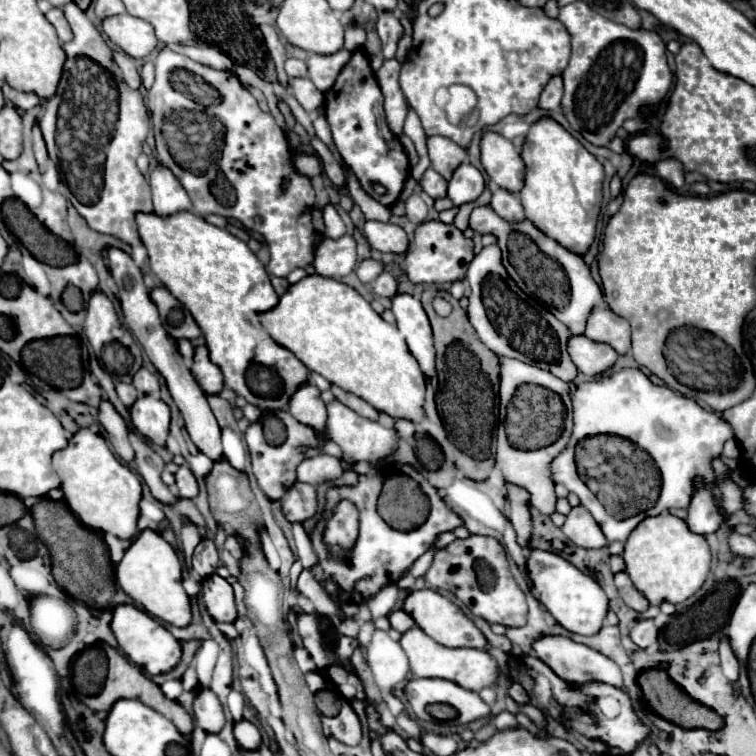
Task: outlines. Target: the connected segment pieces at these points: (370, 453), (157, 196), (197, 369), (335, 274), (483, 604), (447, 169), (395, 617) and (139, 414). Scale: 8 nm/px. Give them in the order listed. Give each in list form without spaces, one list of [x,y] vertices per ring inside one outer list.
[[[339,401],[329,403],[327,411],[329,411],[327,431],[325,431],[325,435],[317,435],[319,447],[323,447],[323,439],[331,439],[343,449],[343,457],[349,459],[351,463],[367,461],[371,465],[377,465],[379,461],[383,461],[385,457],[389,457],[397,451],[397,435],[393,429],[385,429],[377,421],[367,421],[365,417],[359,417],[355,411],[347,409],[347,405],[343,405]]]
[[[157,165],[149,171],[149,185],[153,191],[153,207],[159,217],[191,211],[191,199],[187,197],[187,191],[165,165]]]
[[[195,347],[195,355],[193,355],[193,365],[191,365],[191,373],[195,375],[197,383],[201,385],[201,389],[207,395],[219,393],[223,389],[223,375],[219,371],[219,367],[215,363],[211,363],[207,347]]]
[[[351,235],[341,237],[339,241],[325,237],[315,251],[315,271],[321,277],[339,279],[353,271],[357,261],[357,243]]]
[[[469,535],[467,539],[455,539],[451,545],[437,549],[425,581],[435,589],[451,591],[463,605],[471,609],[473,615],[485,619],[487,623],[499,623],[505,627],[521,627],[527,621],[527,601],[525,593],[515,583],[505,549],[493,537]]]
[[[435,135],[427,139],[427,149],[429,149],[429,159],[431,167],[441,173],[445,179],[453,177],[453,171],[467,161],[467,151],[459,145],[455,145],[451,139]]]
[[[393,611],[391,615],[389,615],[389,621],[391,621],[391,627],[393,629],[397,629],[399,633],[405,633],[405,631],[409,631],[411,627],[415,627],[415,621],[405,613],[405,611]]]
[[[143,395],[129,407],[129,413],[135,429],[141,435],[157,445],[165,445],[171,417],[169,407],[161,399],[155,399],[153,395]]]

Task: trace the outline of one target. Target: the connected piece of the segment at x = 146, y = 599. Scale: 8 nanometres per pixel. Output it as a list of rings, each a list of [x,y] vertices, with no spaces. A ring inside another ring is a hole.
[[[151,529],[139,533],[139,537],[131,543],[131,547],[125,551],[125,557],[117,565],[117,581],[121,589],[149,615],[175,627],[187,627],[191,621],[191,603],[181,585],[181,573],[183,567],[175,549],[157,531]]]

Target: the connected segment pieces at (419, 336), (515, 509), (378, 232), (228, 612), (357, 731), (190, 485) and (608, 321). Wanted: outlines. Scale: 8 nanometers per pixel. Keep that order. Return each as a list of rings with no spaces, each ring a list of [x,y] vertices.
[[[395,295],[391,311],[397,317],[397,329],[405,335],[409,351],[419,361],[427,381],[435,371],[435,347],[427,313],[417,295]]]
[[[505,483],[507,501],[509,501],[509,521],[517,531],[517,543],[529,547],[531,541],[531,511],[529,511],[529,493],[519,485]]]
[[[367,221],[365,237],[371,249],[381,251],[381,253],[405,253],[409,249],[407,233],[399,225],[393,225],[393,223]]]
[[[217,574],[206,578],[202,583],[199,597],[215,621],[233,623],[237,619],[233,589],[226,579]]]
[[[345,703],[343,705],[343,711],[339,713],[337,719],[329,719],[329,729],[331,729],[331,735],[345,743],[345,745],[357,745],[363,737],[363,729],[361,729],[361,721],[359,717],[355,715],[355,711],[351,709],[351,703]]]
[[[187,465],[179,467],[179,471],[175,473],[175,481],[179,487],[179,497],[193,499],[197,495],[197,481],[195,481],[195,477]]]
[[[595,307],[585,329],[585,337],[611,345],[619,355],[631,353],[631,325],[609,309]]]

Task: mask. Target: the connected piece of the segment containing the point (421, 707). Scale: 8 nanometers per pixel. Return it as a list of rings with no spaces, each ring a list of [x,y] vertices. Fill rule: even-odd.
[[[411,679],[405,687],[411,713],[419,720],[435,721],[425,707],[445,703],[457,709],[457,717],[447,725],[467,725],[491,713],[491,707],[477,695],[447,679]]]

